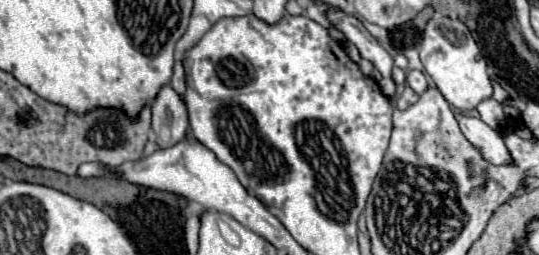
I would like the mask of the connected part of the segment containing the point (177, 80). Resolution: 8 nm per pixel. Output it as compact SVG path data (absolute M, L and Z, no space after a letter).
M176 61L176 65L174 65L174 75L172 75L170 85L172 85L172 87L174 87L174 91L184 99L186 85L184 85L184 67L182 67L182 61Z

